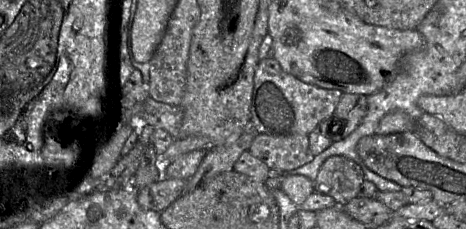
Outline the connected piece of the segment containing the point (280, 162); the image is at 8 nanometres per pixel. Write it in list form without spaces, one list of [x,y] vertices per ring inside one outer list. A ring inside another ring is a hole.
[[[256,134],[248,151],[269,169],[288,173],[311,162],[314,155],[309,148],[308,135],[274,136]]]

